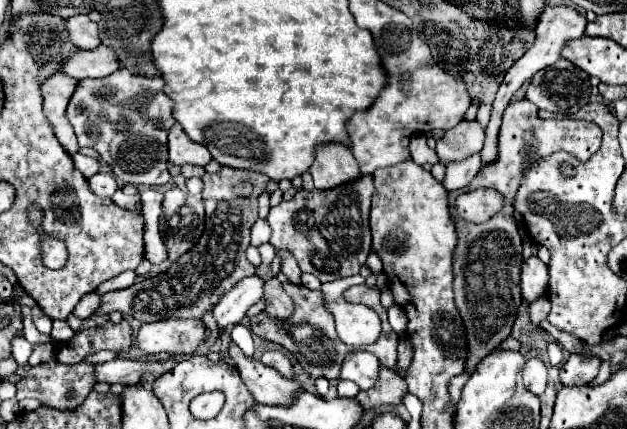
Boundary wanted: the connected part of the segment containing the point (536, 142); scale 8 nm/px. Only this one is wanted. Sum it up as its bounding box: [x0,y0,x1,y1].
[473,100,601,200]

